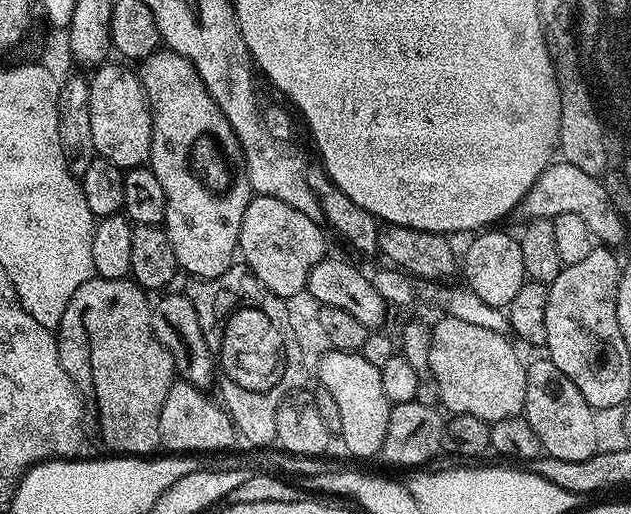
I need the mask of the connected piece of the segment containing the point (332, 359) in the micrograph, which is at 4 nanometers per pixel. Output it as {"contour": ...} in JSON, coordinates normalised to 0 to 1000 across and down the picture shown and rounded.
{"contour":[[[520,679],[515,685],[501,714],[501,730],[507,735],[506,751],[523,765],[523,772],[529,772],[529,782],[536,788],[536,811],[542,811],[536,852],[564,893],[601,887],[609,875],[612,827],[618,827],[618,804],[624,790],[605,757],[602,716],[586,710],[580,695],[561,683]]]}

